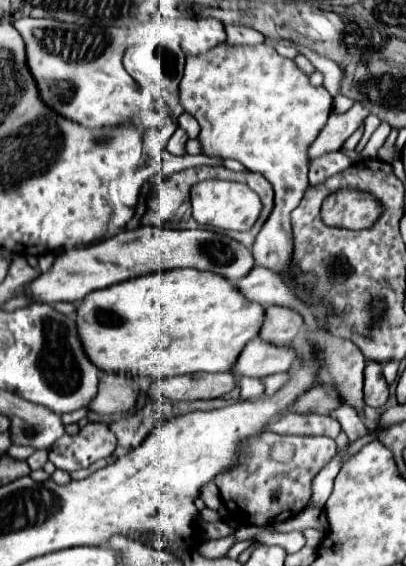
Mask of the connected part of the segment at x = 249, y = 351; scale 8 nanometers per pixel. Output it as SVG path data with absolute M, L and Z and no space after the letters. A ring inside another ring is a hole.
M254 338L238 354L230 372L236 376L262 378L268 374L286 372L292 366L294 358L296 358L296 354L292 350L278 348L278 346L272 346L260 338Z

